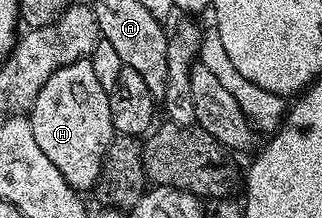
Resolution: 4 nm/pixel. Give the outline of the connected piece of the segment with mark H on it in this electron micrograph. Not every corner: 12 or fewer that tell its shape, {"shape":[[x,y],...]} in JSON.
{"shape":[[89,60],[48,76],[30,106],[40,152],[79,192],[113,144]]}

